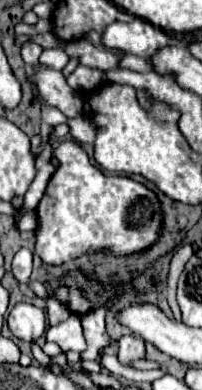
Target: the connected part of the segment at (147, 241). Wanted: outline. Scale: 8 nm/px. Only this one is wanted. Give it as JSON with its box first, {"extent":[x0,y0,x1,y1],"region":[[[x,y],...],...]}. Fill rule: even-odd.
{"extent":[35,141,161,265],"region":[[[61,141],[53,149],[53,157],[59,161],[59,167],[47,183],[47,189],[35,209],[39,217],[35,253],[45,263],[61,265],[79,257],[81,253],[91,253],[99,249],[107,249],[111,255],[125,255],[137,249],[145,249],[155,241],[161,227],[161,209],[159,199],[153,191],[123,175],[103,175],[95,165],[91,165],[89,155],[77,141]]]}

